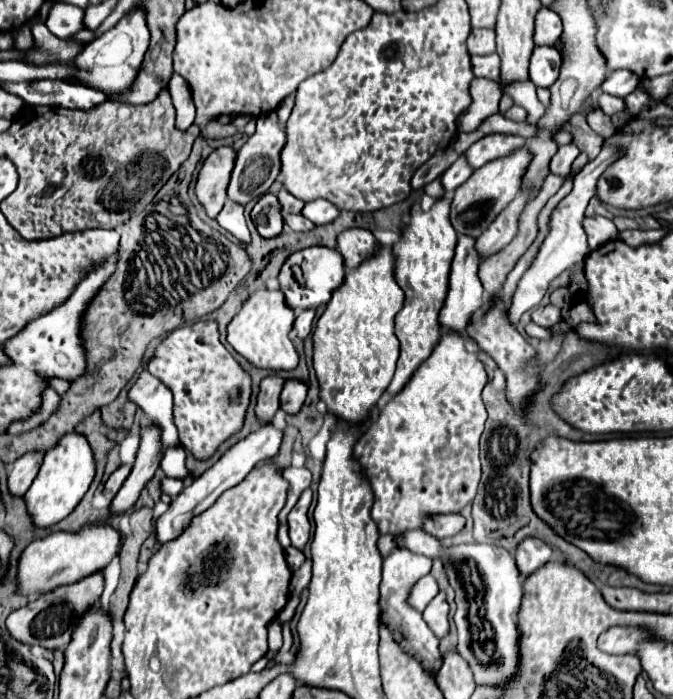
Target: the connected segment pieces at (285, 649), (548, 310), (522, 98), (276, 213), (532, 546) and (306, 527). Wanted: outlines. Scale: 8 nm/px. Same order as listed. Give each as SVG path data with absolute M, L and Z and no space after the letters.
M289 623L283 626L282 634L283 634L283 645L280 648L278 654L274 657L274 659L268 662L266 668L271 668L272 666L274 666L274 664L280 663L290 651L290 648L293 644L293 636Z
M544 306L544 308L538 308L532 312L532 320L544 328L552 328L556 326L560 320L562 320L562 314L560 314L560 308L556 306Z
M532 82L508 86L508 88L504 88L504 92L510 94L512 100L528 112L528 116L526 116L526 122L528 122L528 124L538 122L540 116L542 116L544 110L546 110L546 108L538 102L538 98L536 98L536 86L534 86Z
M264 194L256 202L256 206L252 210L252 220L262 238L274 238L282 232L284 218L282 218L280 210L282 210L282 206L274 194Z
M528 536L516 546L516 554L514 556L516 556L516 564L520 566L522 578L526 578L536 568L544 566L554 554L552 554L552 548L544 540Z
M306 488L302 492L300 500L296 502L296 506L288 514L290 540L292 540L292 546L298 550L302 550L306 546L306 542L310 540L310 520L308 520L310 502L312 502L312 490Z

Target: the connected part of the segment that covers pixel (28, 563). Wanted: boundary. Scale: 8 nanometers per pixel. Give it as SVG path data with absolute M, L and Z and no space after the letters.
M110 524L106 526L84 526L78 534L68 534L68 532L52 532L42 540L30 542L20 558L18 558L18 594L30 596L38 592L50 592L58 586L72 584L86 574L94 574L96 570L106 568L112 558L118 552L120 544L120 532L114 530Z

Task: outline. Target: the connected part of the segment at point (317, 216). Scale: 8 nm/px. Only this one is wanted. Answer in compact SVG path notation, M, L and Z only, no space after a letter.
M312 200L312 202L308 202L306 206L304 206L304 210L302 210L302 214L308 218L308 220L312 220L316 226L320 226L320 224L328 224L328 222L332 222L334 218L338 218L338 208L332 204L332 202L328 202L328 200Z

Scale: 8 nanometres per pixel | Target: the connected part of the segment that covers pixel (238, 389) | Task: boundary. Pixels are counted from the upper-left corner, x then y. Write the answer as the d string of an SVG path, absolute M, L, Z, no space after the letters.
M198 320L170 332L156 346L146 370L174 394L174 424L182 446L196 460L212 458L222 442L242 430L252 396L252 380L220 342L214 320Z

